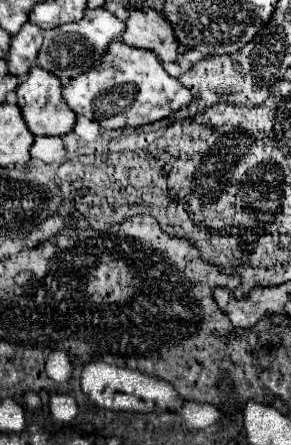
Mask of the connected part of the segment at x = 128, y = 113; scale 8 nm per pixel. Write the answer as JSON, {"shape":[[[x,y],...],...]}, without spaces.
{"shape":[[[122,42],[108,44],[98,68],[92,68],[64,84],[62,96],[72,112],[98,122],[102,128],[150,124],[170,116],[192,100],[190,90],[166,72],[152,52],[144,52],[142,48],[132,48]]]}

